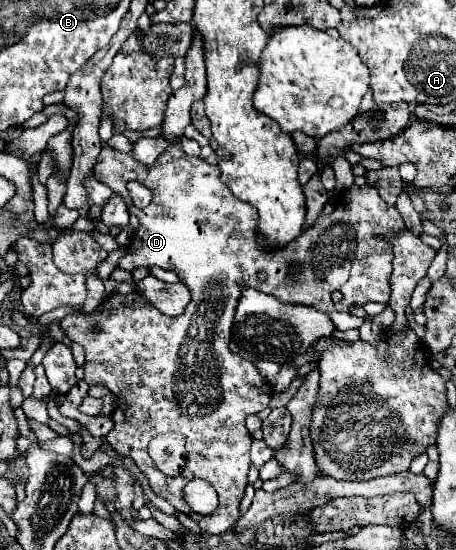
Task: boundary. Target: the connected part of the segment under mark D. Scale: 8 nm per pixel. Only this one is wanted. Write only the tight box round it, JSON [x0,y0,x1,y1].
[60,30,406,534]

